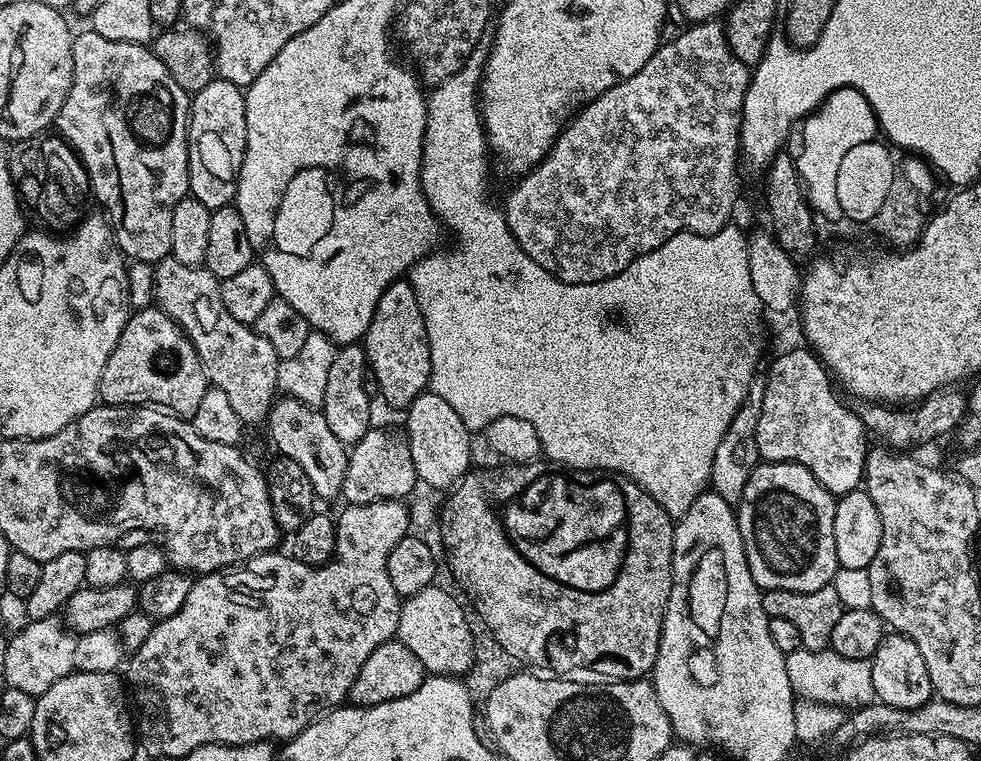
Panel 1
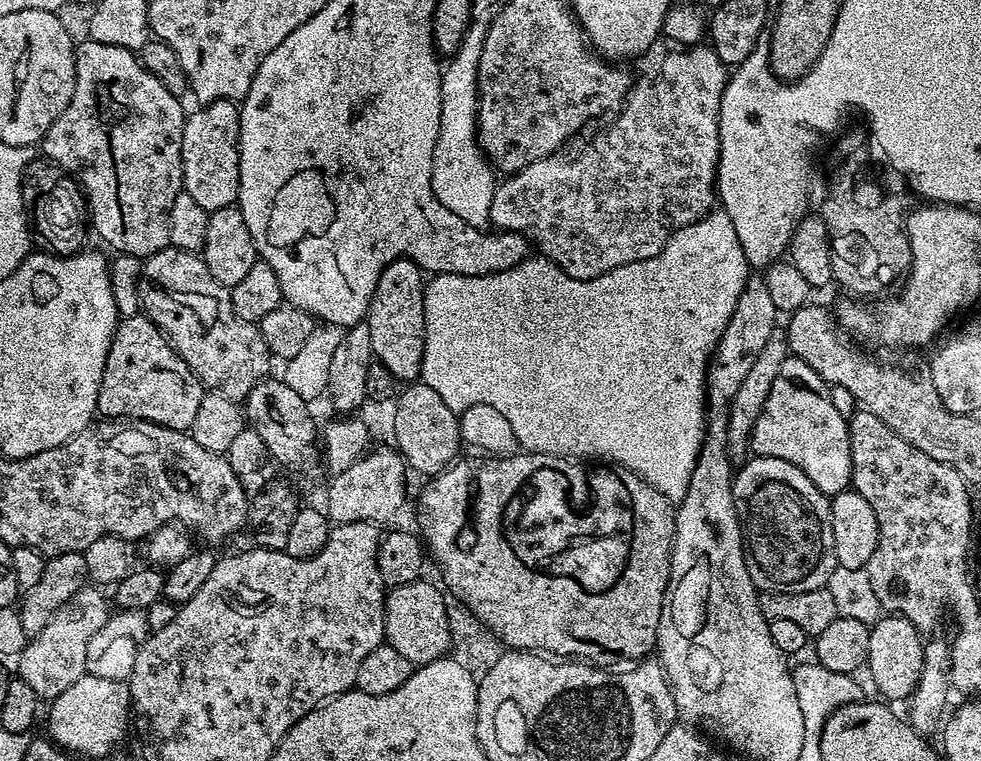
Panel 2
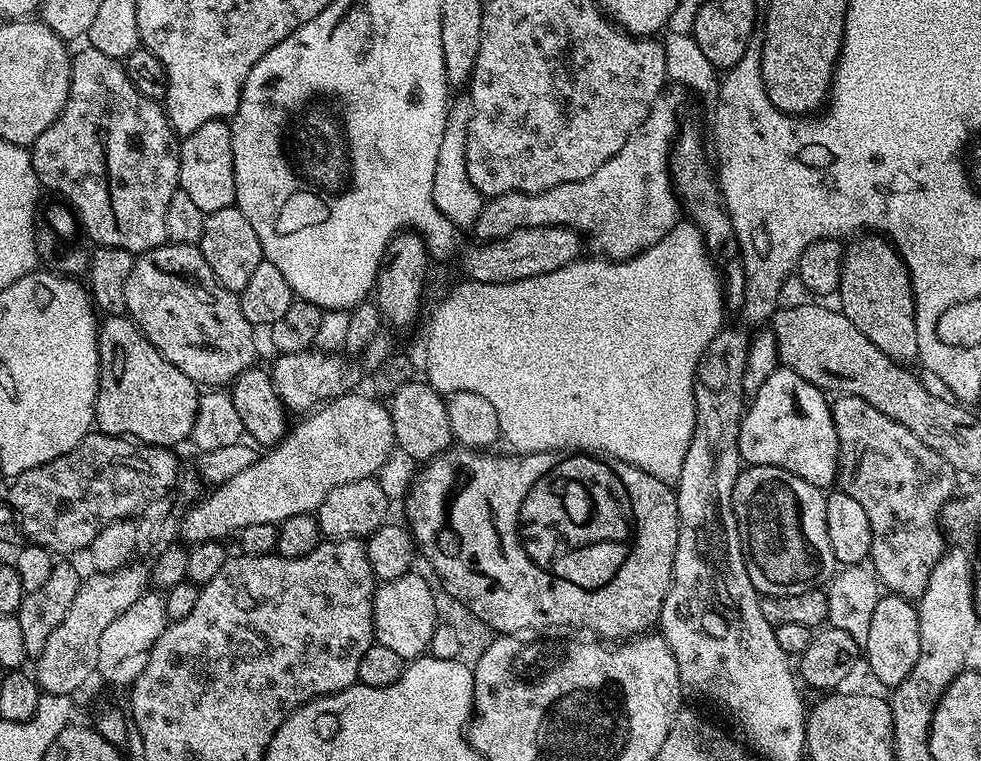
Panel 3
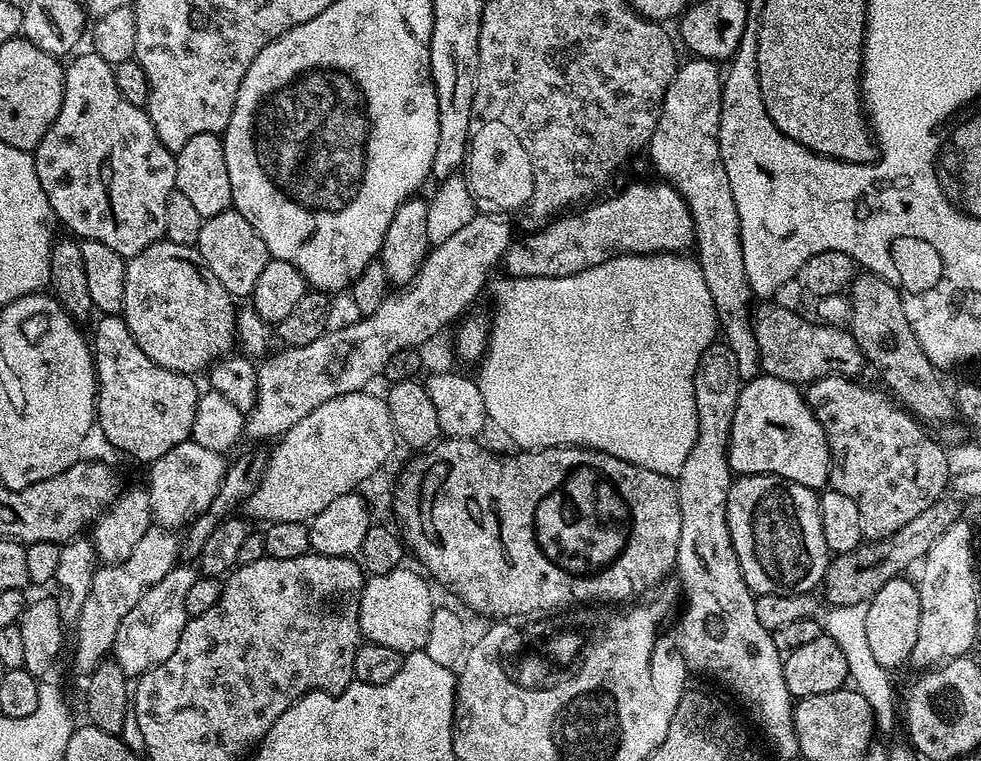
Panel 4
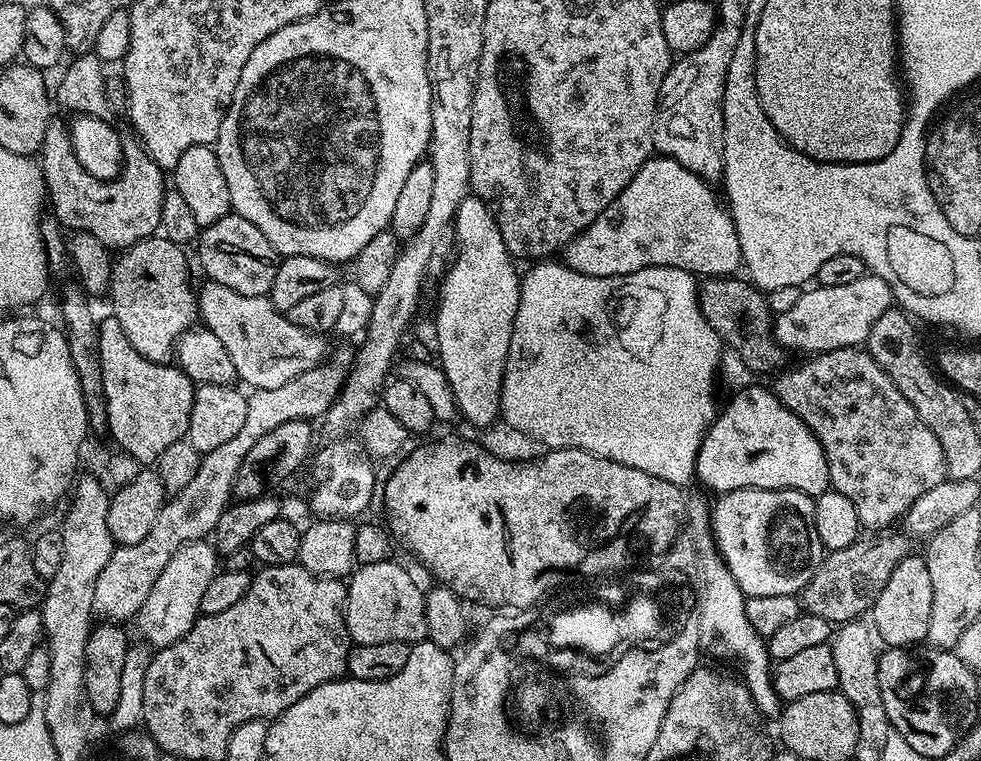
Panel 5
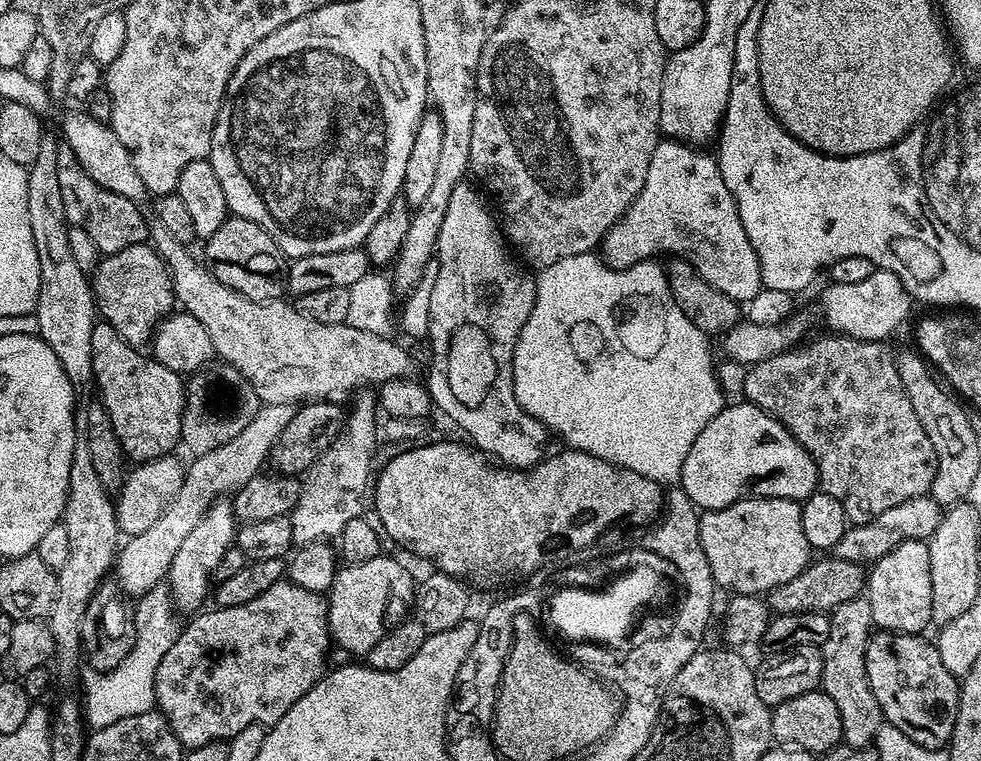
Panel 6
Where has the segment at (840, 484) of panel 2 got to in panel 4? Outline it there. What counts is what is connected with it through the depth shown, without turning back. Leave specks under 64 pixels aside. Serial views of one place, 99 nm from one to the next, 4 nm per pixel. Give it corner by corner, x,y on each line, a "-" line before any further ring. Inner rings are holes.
755,376
741,387
728,443
728,461
736,476
781,476
813,490
828,484
832,455
824,432
805,393
782,378

